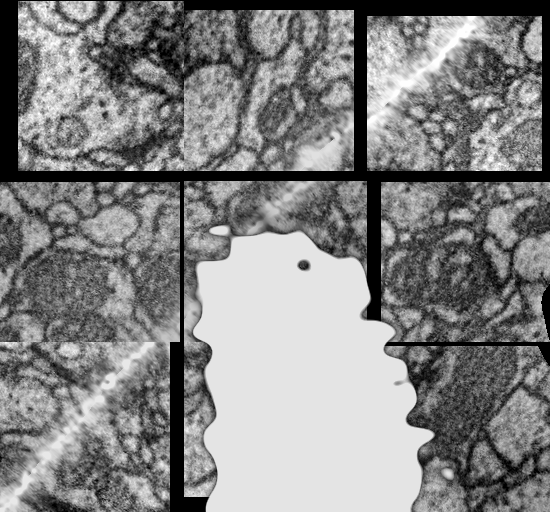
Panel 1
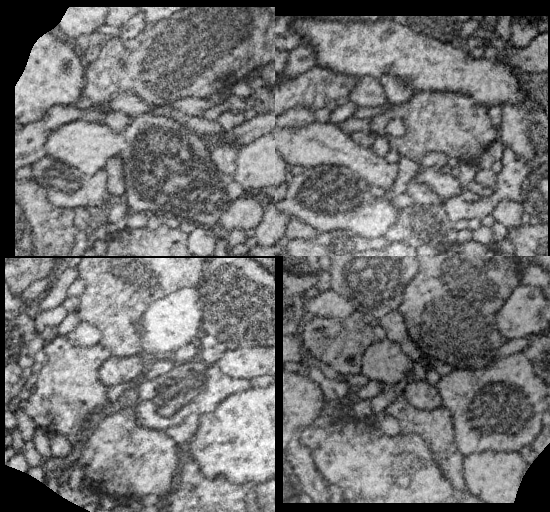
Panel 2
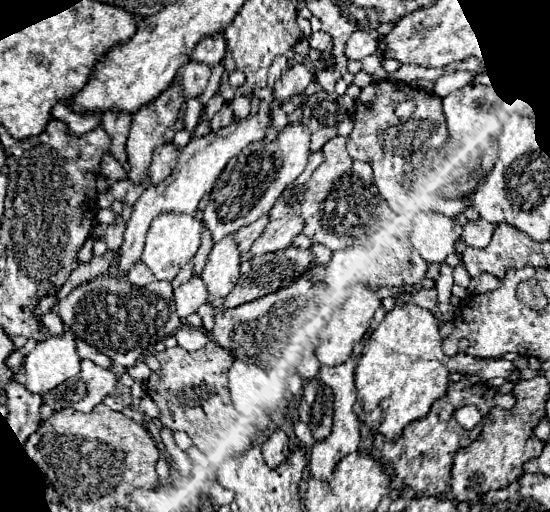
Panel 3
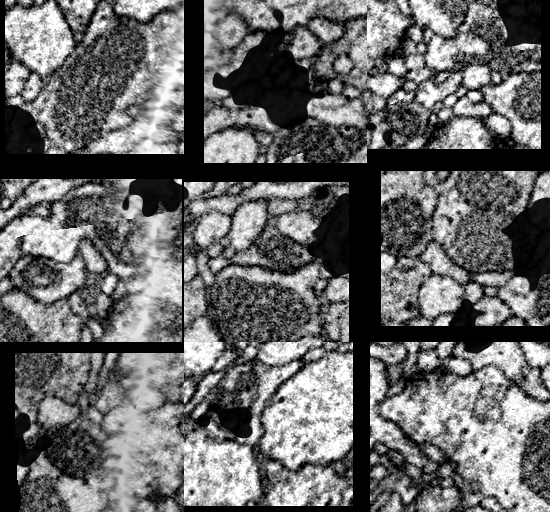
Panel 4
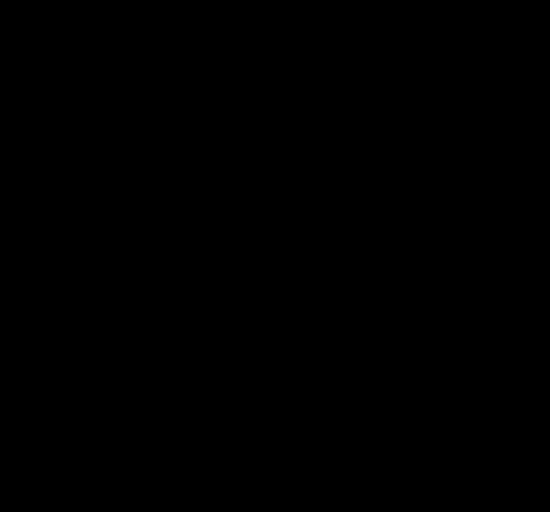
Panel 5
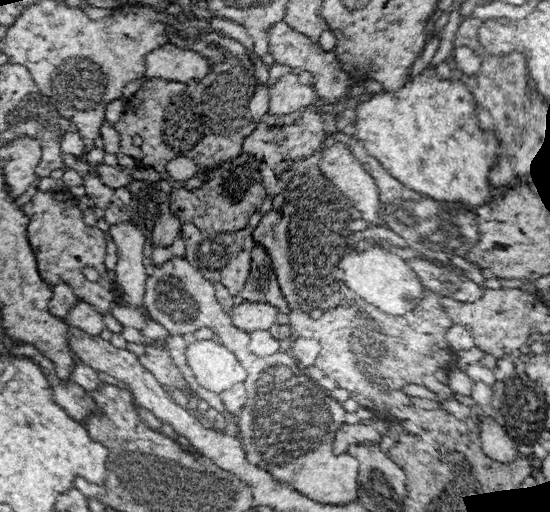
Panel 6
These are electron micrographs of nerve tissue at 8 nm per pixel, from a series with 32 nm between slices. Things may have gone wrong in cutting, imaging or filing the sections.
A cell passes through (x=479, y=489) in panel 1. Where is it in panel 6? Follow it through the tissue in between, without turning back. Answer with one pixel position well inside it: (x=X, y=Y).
(x=74, y=501)

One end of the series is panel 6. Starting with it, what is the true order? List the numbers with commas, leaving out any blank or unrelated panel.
6, 4, 2, 3, 1

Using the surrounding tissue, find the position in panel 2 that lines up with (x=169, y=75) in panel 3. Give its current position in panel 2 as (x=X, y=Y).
(x=361, y=72)

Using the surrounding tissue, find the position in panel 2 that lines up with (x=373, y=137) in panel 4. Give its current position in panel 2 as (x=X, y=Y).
(x=389, y=227)

